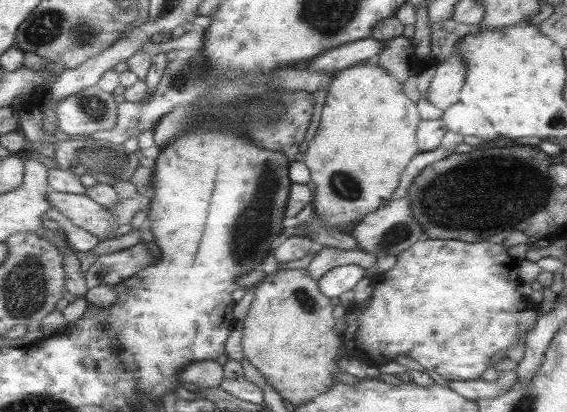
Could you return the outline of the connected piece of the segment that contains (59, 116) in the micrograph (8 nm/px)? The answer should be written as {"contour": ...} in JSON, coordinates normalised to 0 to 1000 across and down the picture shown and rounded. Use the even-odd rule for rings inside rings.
{"contour":[[[169,209],[148,214],[136,223],[132,233],[125,231],[111,240],[95,260],[102,318],[116,323],[123,333],[152,333],[169,318],[196,313],[205,296],[206,252],[199,243],[198,226],[182,226]]]}

